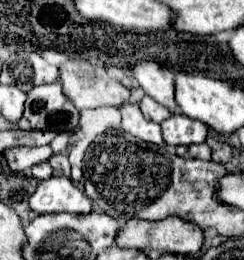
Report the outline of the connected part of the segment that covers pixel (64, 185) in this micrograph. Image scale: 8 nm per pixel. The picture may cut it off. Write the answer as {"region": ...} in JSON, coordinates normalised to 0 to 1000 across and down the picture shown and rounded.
{"region":[[[221,677],[205,692],[156,700],[148,738],[123,754],[123,800],[148,823],[221,815],[303,815],[352,823],[377,808],[377,777],[344,738],[328,738],[287,685]]]}

